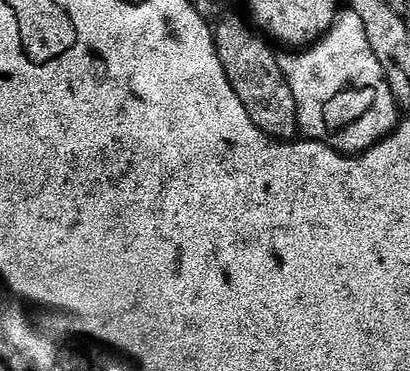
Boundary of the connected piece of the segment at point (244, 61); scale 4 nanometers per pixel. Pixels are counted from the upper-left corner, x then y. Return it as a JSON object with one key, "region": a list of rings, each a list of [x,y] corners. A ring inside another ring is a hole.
{"region":[[[227,19],[220,27],[214,28],[215,48],[219,50],[219,60],[225,69],[225,77],[233,93],[241,97],[241,105],[245,105],[245,113],[249,113],[257,129],[261,129],[272,139],[294,140],[299,131],[297,101],[293,101],[293,93],[281,73],[279,55],[274,51],[276,48],[269,45],[258,30],[244,23]]]}

